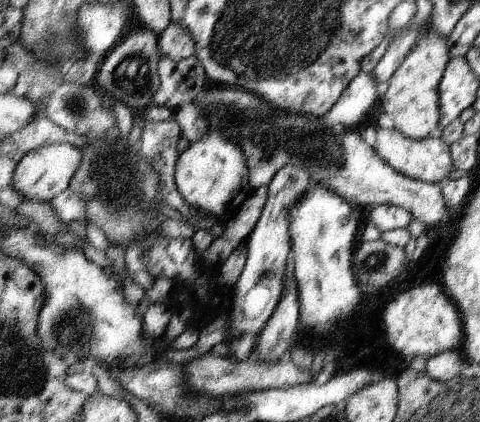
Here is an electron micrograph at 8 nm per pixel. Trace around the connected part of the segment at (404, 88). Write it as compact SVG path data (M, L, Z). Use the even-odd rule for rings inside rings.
M428 29L419 37L416 45L412 46L383 88L382 109L393 119L393 127L406 137L422 139L434 129L440 128L439 85L450 60L448 38L434 29Z

